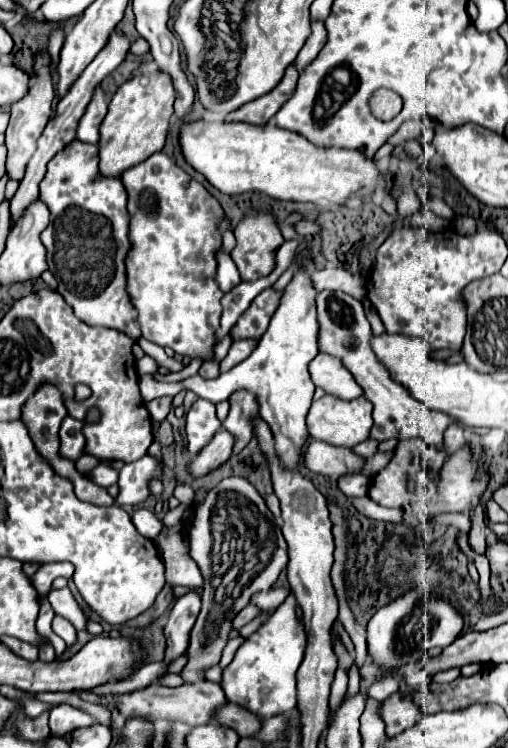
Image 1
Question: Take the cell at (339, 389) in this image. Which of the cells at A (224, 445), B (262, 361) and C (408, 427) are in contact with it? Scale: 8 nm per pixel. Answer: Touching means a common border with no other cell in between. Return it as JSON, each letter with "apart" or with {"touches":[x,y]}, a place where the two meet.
{"A":"apart","B":{"touches":[309,371]},"C":{"touches":[346,369]}}

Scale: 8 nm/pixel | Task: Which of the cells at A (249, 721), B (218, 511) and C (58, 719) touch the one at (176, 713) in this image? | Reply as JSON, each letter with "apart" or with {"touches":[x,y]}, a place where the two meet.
{"A":{"touches":[217,709]},"B":{"touches":[196,682]},"C":"apart"}

